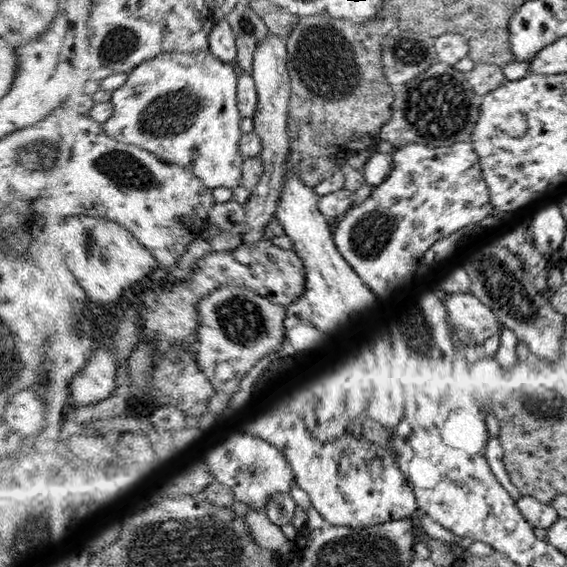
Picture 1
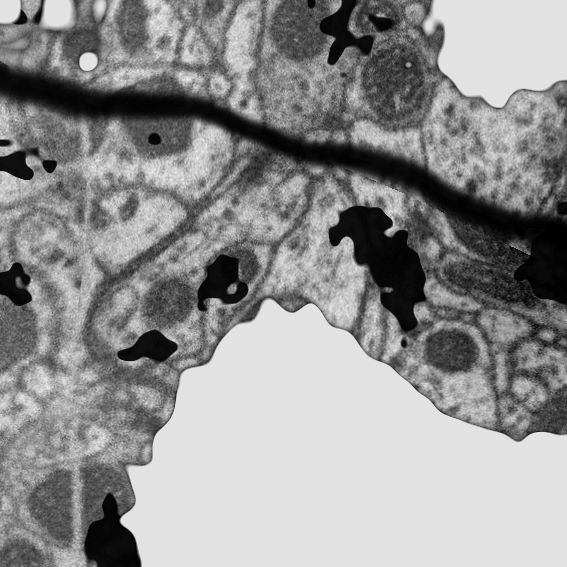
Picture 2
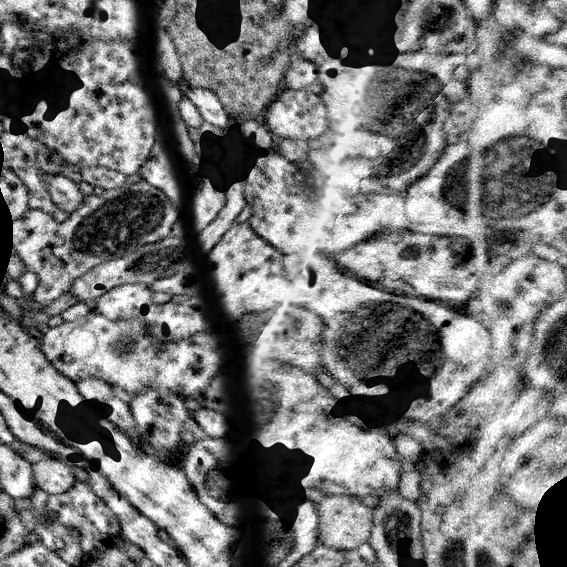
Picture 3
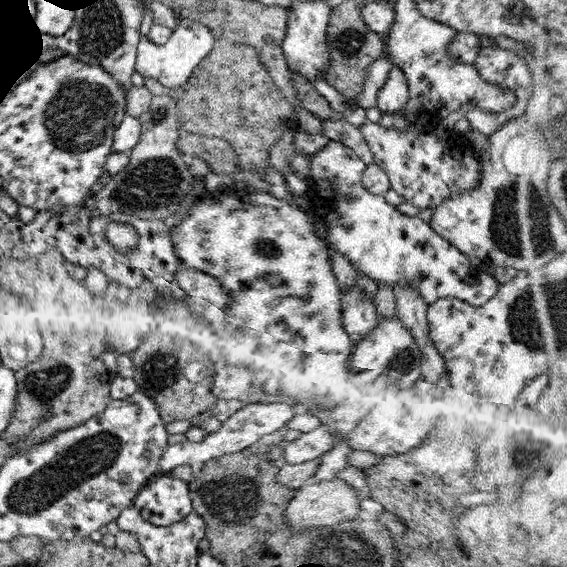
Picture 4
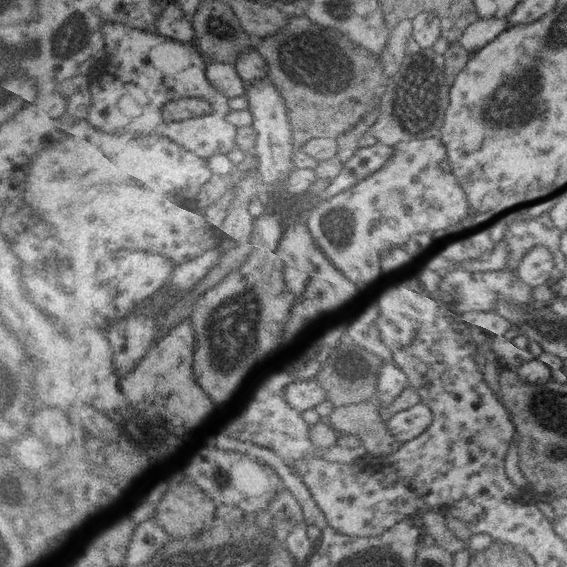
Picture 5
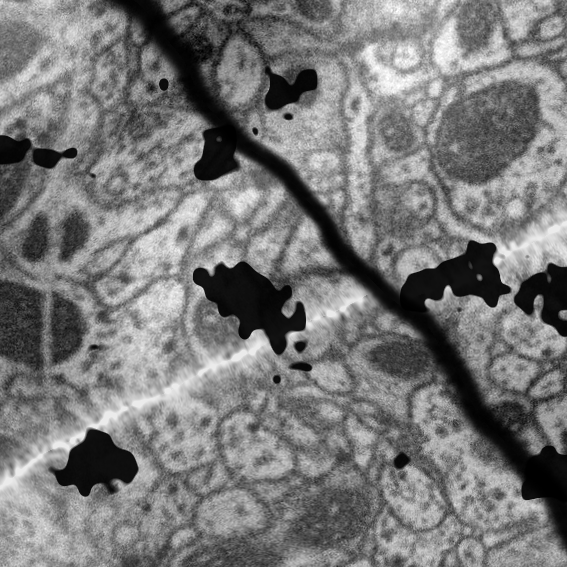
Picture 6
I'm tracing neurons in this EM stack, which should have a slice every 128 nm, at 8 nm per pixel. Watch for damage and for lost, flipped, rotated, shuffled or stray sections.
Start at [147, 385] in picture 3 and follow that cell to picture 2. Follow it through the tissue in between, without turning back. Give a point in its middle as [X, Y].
[559, 368]

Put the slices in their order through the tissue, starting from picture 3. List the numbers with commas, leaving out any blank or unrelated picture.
3, 2, 1, 5, 6, 4

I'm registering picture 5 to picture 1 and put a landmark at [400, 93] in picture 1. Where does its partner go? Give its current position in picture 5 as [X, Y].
[384, 80]

